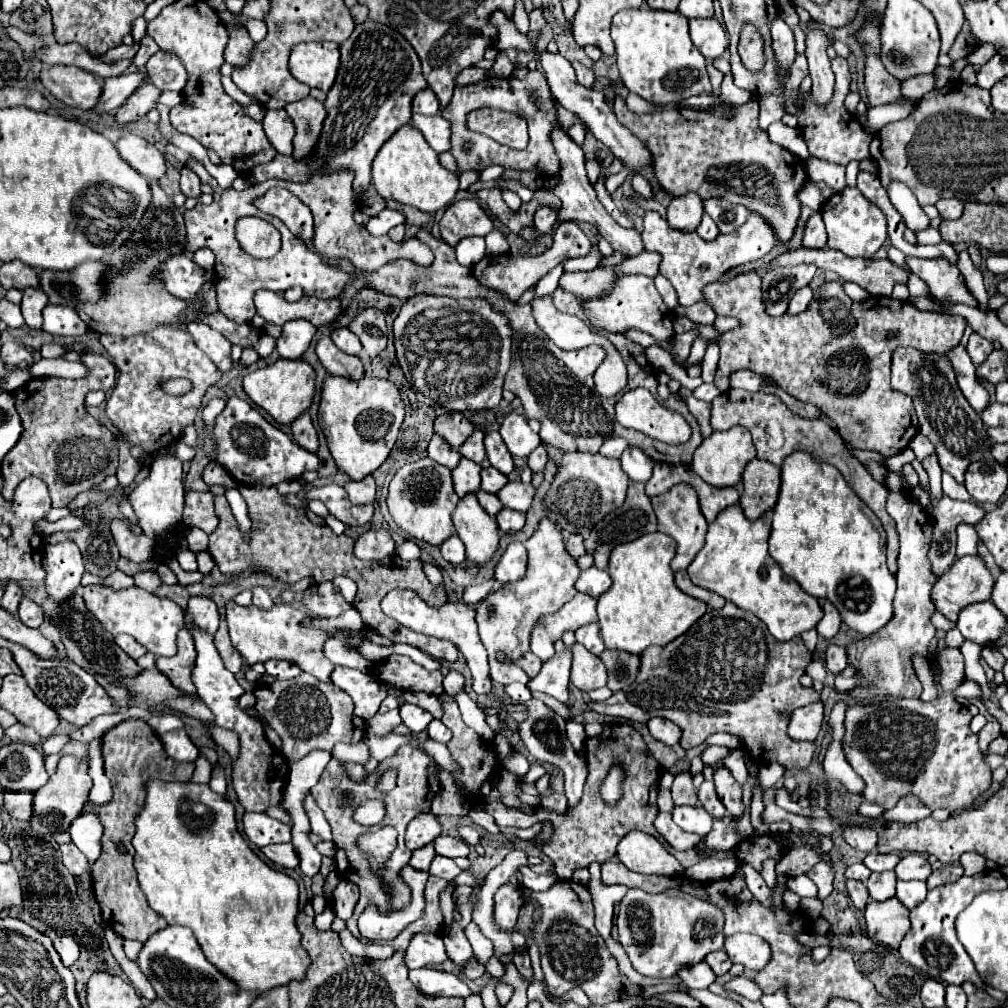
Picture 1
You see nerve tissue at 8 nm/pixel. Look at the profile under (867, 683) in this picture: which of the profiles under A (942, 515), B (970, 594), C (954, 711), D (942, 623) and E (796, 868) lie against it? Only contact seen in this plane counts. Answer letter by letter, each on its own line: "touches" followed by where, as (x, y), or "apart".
A: touches (928, 547)
B: touches (931, 593)
C: touches (900, 698)
D: touches (930, 620)
E: apart

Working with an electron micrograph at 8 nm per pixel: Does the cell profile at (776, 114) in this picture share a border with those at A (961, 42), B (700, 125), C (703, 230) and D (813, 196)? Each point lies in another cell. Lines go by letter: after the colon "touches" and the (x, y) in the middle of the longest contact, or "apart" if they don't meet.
A: apart
B: touches (757, 117)
C: apart
D: apart

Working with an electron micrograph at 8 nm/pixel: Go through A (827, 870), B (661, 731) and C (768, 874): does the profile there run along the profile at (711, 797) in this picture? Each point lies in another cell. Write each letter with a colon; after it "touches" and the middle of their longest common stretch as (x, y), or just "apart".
A: apart
B: apart
C: apart

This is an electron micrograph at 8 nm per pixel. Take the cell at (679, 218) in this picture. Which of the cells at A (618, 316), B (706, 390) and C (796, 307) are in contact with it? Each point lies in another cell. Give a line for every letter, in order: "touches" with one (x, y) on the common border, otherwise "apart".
A: apart
B: apart
C: apart

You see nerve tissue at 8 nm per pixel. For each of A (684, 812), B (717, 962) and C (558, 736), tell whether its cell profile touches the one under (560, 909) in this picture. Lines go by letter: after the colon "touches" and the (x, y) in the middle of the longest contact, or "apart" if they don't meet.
A: apart
B: apart
C: apart

